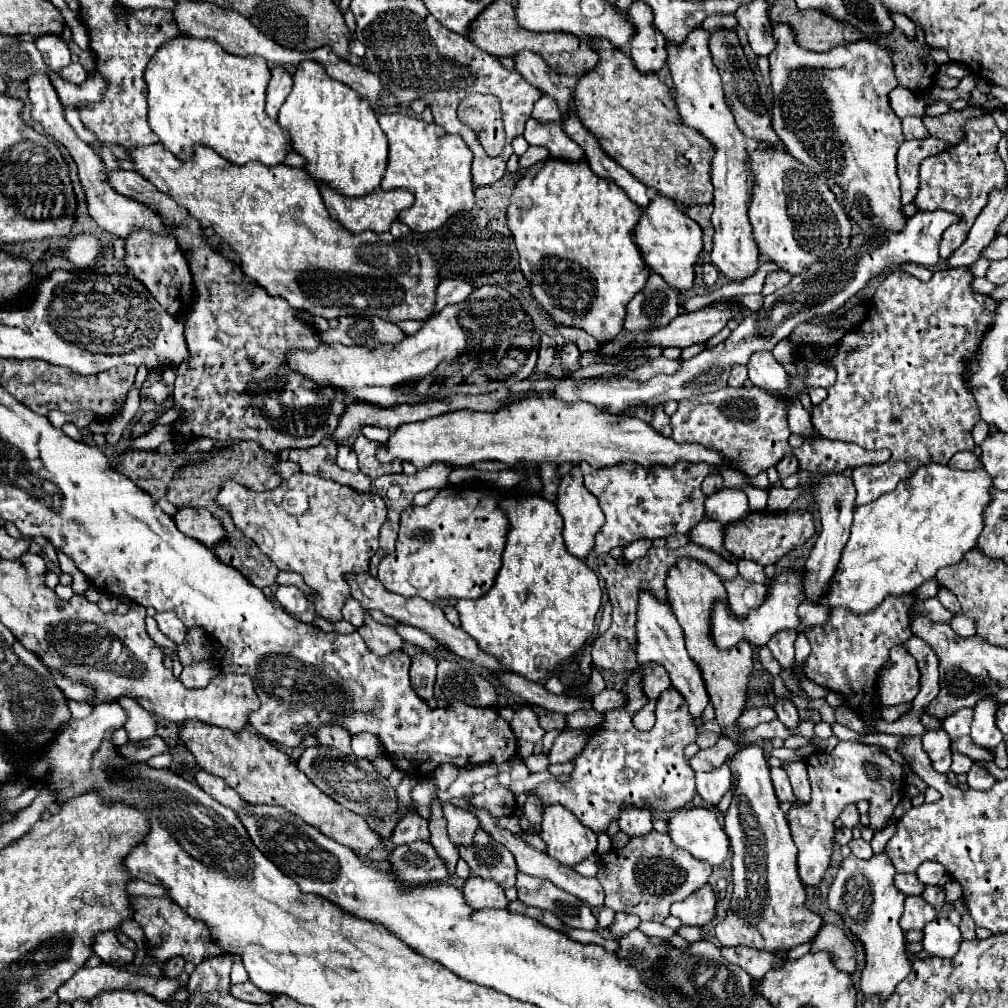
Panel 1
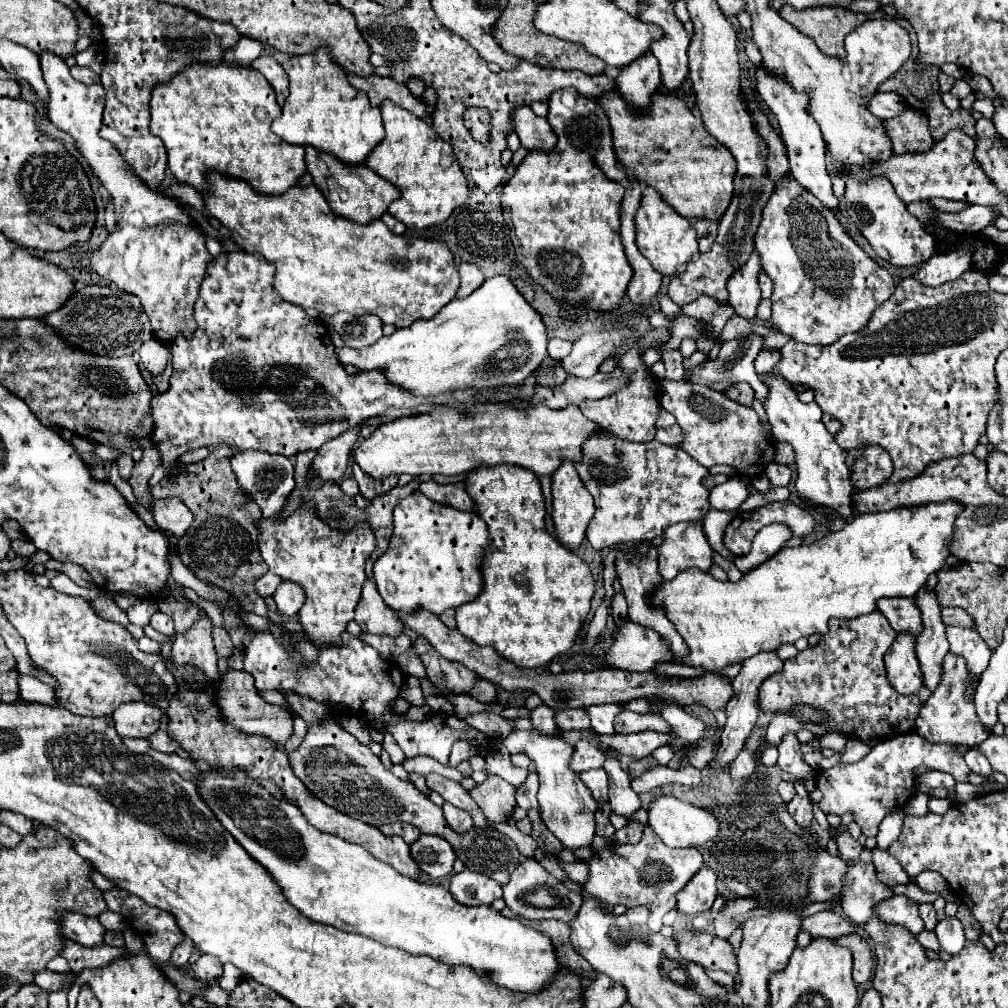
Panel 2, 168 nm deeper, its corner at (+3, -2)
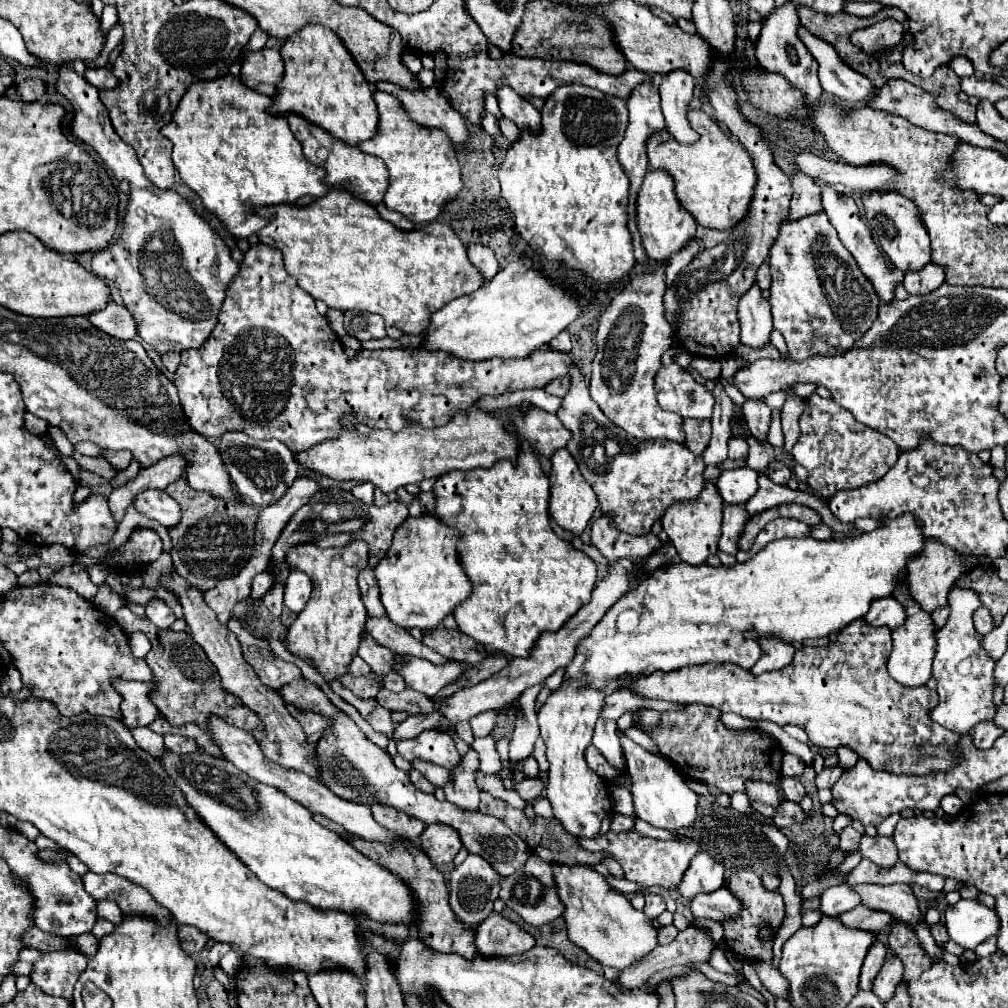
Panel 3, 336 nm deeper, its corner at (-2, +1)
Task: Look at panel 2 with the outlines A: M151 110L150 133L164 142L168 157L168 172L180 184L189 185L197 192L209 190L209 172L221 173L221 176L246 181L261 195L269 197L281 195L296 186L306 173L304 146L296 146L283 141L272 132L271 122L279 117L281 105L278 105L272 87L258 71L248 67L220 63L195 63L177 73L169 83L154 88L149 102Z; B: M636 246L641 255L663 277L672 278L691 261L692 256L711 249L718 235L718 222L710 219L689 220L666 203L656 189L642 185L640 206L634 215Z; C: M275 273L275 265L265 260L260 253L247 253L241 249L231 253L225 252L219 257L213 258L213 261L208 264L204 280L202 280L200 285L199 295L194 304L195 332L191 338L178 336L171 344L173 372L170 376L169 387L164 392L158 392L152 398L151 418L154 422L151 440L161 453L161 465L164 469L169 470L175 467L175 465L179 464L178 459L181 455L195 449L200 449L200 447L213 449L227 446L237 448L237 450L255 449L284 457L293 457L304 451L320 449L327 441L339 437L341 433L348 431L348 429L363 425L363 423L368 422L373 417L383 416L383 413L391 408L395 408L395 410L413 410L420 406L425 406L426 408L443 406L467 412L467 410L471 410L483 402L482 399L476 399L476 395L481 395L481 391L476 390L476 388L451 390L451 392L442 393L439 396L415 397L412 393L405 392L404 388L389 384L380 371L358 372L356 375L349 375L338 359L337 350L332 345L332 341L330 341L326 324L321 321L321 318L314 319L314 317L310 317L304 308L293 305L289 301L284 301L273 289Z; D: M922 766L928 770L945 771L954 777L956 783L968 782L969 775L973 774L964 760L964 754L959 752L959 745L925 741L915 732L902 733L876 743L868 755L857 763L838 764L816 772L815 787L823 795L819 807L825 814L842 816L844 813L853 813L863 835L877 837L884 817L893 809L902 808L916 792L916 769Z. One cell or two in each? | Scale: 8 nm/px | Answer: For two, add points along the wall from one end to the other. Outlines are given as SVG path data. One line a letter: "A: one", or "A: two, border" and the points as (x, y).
A: one
B: two, border (693, 220), (692, 223), (696, 232), (699, 253)
C: one
D: one

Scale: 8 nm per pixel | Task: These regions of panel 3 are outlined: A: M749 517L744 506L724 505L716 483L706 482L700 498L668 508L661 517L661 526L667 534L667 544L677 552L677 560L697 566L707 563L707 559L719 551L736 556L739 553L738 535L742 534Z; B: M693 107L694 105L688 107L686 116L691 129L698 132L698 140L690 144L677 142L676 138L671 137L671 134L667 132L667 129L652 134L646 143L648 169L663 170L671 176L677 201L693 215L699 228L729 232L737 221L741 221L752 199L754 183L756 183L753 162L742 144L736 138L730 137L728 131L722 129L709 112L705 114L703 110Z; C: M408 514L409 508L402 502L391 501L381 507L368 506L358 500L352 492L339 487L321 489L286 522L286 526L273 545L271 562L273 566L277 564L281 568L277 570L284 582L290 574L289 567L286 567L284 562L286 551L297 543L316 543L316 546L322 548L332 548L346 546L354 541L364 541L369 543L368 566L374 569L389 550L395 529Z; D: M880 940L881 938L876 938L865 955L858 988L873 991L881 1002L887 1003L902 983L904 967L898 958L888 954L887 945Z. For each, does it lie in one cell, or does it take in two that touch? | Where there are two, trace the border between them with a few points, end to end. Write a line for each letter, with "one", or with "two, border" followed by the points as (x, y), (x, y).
A: two, border (723, 504), (721, 506), (720, 534), (717, 538), (717, 547), (720, 550)
B: one
C: one
D: two, border (888, 954), (872, 981), (872, 990)

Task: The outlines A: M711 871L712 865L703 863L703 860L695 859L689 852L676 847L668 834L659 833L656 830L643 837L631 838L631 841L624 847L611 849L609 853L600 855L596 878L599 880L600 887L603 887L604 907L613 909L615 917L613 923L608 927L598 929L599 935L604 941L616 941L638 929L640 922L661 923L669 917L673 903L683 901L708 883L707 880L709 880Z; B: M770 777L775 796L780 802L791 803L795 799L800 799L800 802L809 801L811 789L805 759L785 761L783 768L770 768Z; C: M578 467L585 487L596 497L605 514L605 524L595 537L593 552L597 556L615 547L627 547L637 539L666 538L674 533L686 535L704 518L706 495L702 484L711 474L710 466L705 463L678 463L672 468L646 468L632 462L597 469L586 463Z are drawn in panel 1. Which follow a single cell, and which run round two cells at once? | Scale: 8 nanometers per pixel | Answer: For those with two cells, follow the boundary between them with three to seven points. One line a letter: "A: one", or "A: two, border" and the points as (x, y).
A: two, border (615, 912), (621, 911), (634, 914), (640, 921)
B: two, border (783, 768), (790, 783), (796, 798)
C: one

